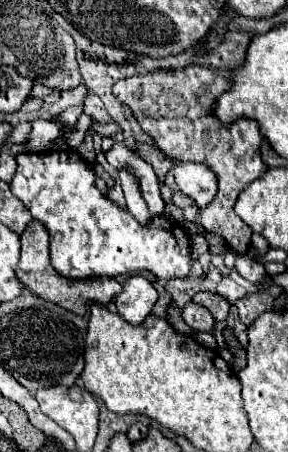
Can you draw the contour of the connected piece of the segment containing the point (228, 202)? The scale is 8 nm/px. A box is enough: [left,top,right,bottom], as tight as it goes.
[113,66,267,254]

